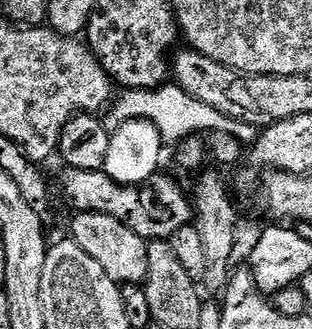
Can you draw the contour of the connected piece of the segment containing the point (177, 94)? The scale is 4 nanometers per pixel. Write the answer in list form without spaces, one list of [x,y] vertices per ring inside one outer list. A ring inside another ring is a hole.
[[[167,83],[161,87],[150,90],[123,90],[109,106],[105,112],[102,122],[104,130],[109,134],[116,132],[127,121],[144,119],[150,121],[159,129],[160,138],[163,142],[170,142],[174,145],[183,139],[191,138],[200,134],[202,131],[212,131],[213,134],[229,135],[237,139],[244,145],[251,145],[256,142],[259,135],[259,128],[249,123],[240,122],[236,118],[222,114],[220,110],[214,109],[198,101],[197,98],[191,97],[175,83]]]

